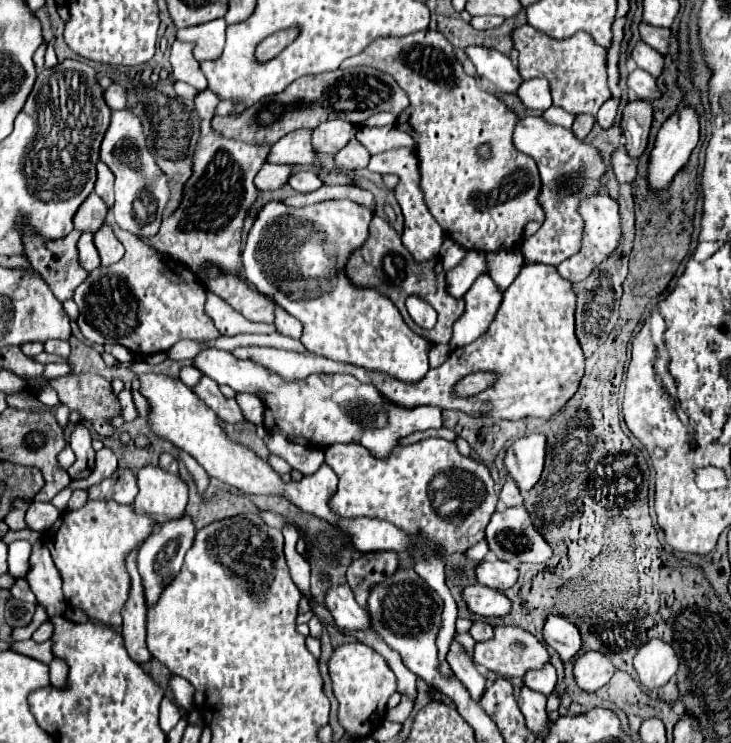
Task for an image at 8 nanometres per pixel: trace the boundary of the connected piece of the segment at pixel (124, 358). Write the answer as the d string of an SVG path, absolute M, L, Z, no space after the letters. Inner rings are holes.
M105 343L103 347L105 352L110 353L119 362L128 362L134 358L133 353L119 343Z

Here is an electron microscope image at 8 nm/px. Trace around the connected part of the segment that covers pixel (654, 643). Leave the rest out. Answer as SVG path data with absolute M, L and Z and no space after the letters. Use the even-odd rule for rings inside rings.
M652 639L644 647L640 647L640 651L636 653L634 669L638 673L640 683L646 689L654 691L666 685L670 677L676 673L678 657L668 643L660 639Z

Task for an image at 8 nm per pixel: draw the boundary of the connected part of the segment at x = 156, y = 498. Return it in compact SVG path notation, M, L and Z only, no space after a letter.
M144 467L138 471L138 489L132 505L138 515L150 515L156 523L166 523L184 515L188 487L178 475L158 467Z

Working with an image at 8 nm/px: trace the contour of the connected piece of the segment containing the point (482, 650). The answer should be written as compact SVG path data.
M496 625L494 639L490 643L476 643L472 651L474 663L502 675L502 677L522 677L528 669L538 669L548 661L546 647L528 631L514 625Z

